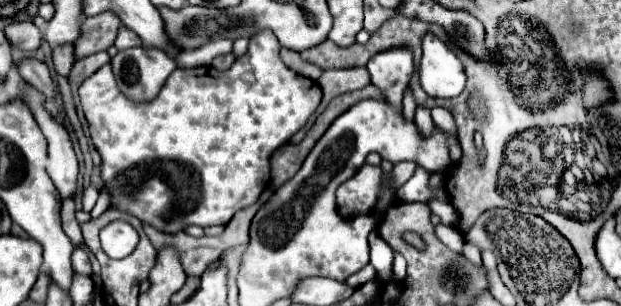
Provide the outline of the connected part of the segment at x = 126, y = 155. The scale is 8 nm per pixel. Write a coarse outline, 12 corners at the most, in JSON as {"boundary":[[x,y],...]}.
{"boundary":[[272,31],[146,103],[80,85],[112,205],[226,225],[322,99]]}

